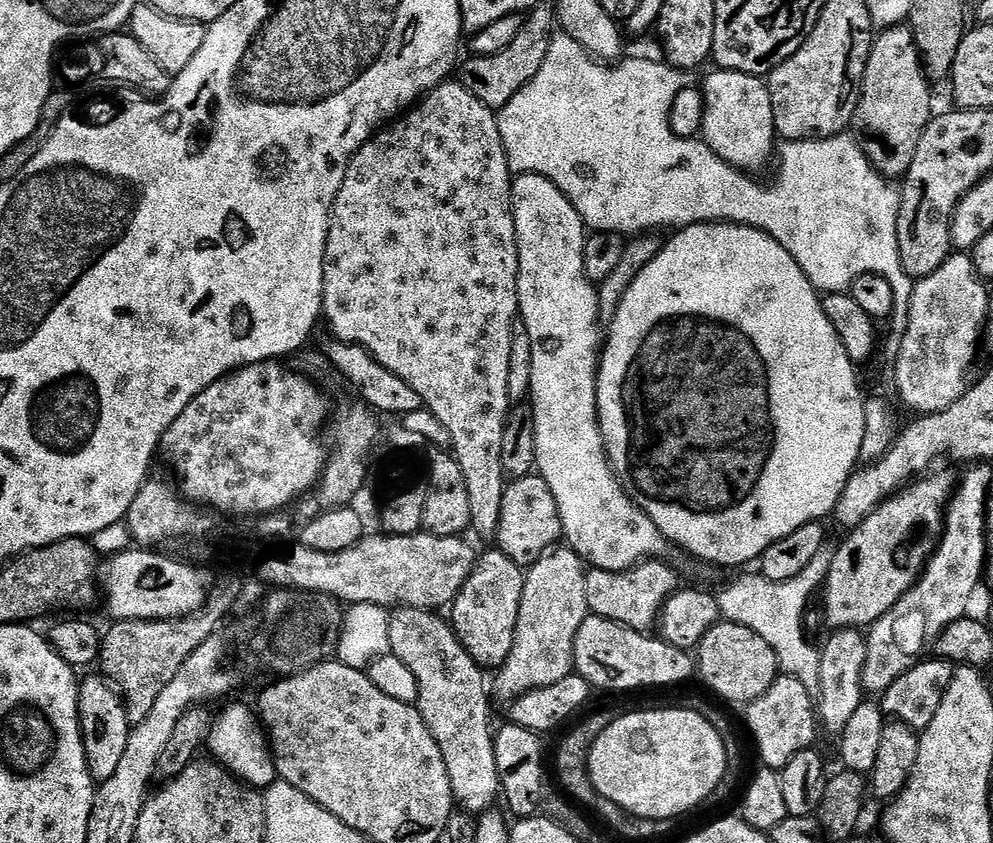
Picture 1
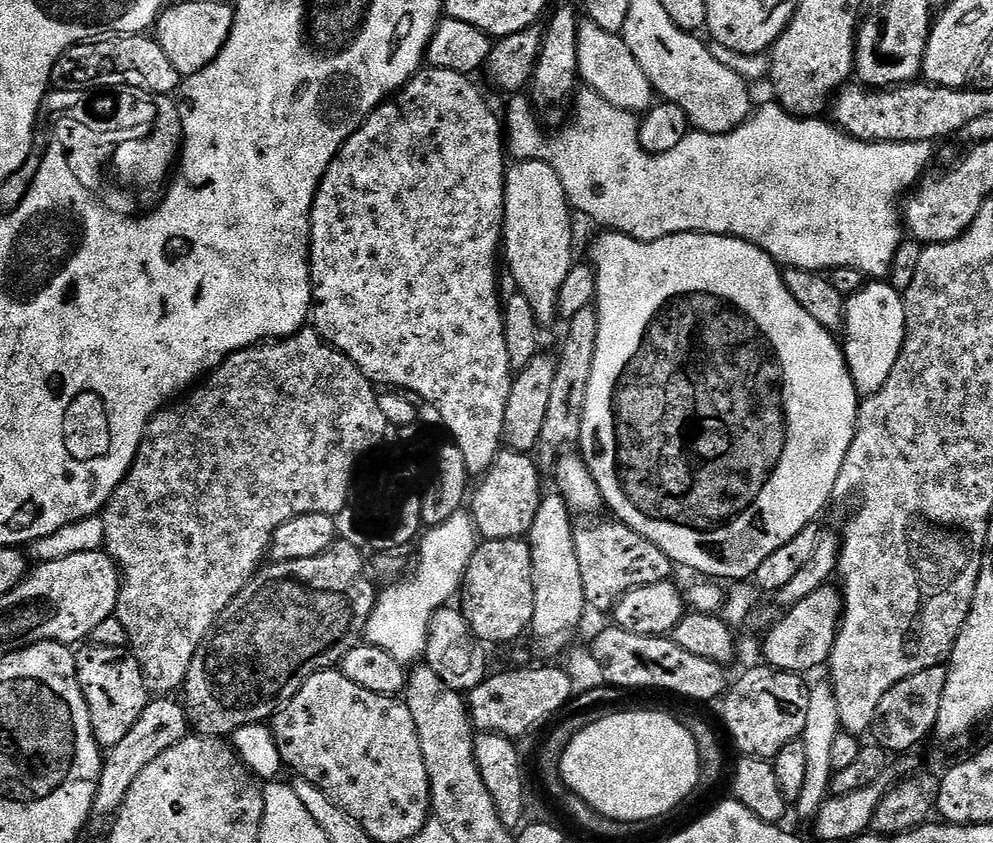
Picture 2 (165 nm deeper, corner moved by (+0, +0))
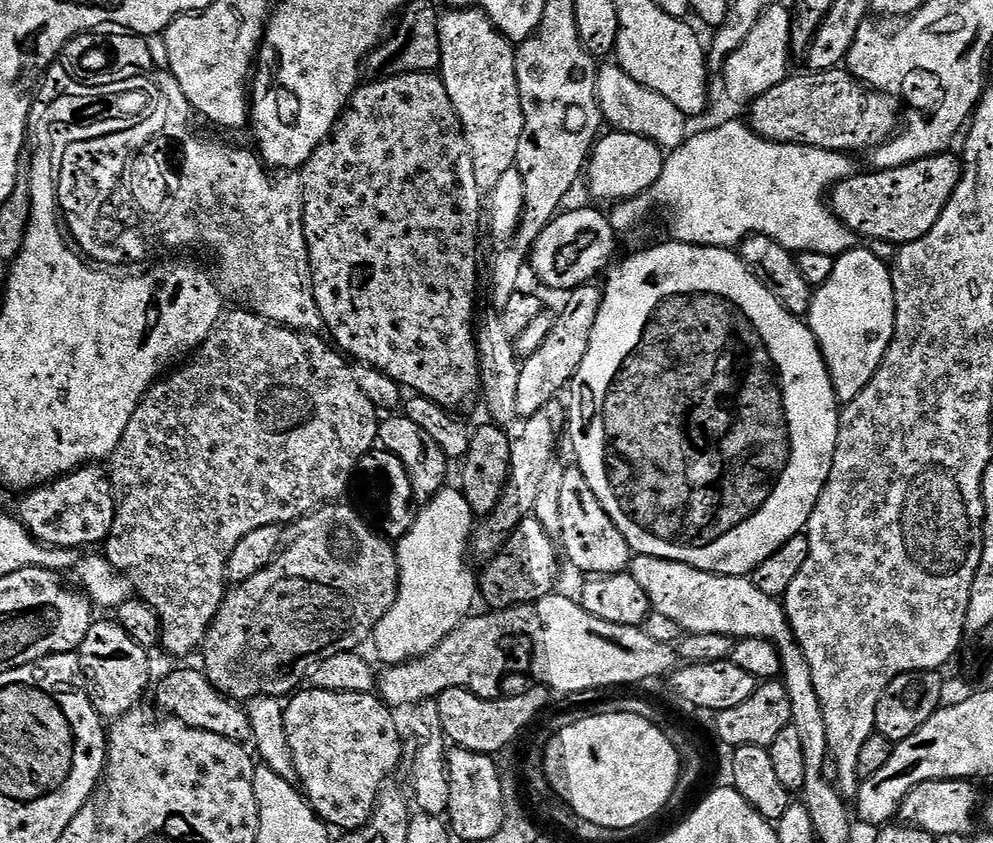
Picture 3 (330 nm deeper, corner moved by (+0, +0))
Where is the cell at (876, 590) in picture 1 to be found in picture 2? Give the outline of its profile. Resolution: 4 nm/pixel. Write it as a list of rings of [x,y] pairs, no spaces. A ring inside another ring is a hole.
[[[825,586],[783,613],[784,621],[776,625],[764,644],[764,656],[779,672],[809,674],[815,668],[829,663],[832,647],[840,632],[842,619],[842,592],[839,587]]]

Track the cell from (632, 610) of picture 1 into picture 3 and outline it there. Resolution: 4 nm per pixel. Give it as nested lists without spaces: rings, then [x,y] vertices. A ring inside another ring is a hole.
[[[575,466],[562,471],[562,490],[558,510],[562,510],[562,530],[558,537],[562,556],[569,560],[578,571],[588,576],[613,576],[629,571],[634,555],[632,547],[622,538],[622,530],[614,526],[610,514],[602,510],[594,490],[586,482],[582,470]]]

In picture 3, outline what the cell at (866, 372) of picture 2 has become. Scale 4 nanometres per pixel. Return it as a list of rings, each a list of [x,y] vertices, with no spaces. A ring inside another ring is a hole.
[[[863,246],[835,257],[830,278],[812,293],[806,323],[824,356],[837,401],[849,404],[874,378],[894,338],[896,303],[889,265]]]

